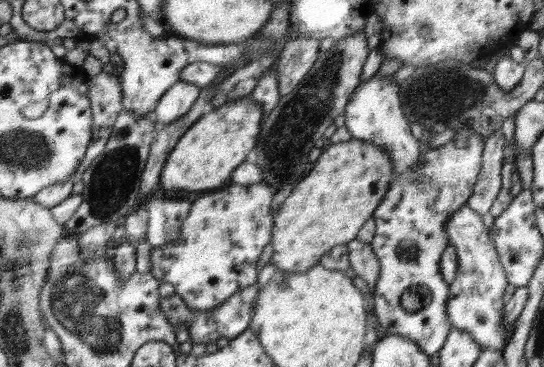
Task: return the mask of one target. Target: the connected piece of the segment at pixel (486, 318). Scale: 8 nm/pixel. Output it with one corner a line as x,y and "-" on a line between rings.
463,203
447,221
445,232
449,236
449,244
453,244
457,252
457,272
453,280
453,324
452,327
465,329
473,335
477,343
485,349
503,351
505,332
509,328
501,320
503,312
503,292
507,286
503,262
497,258
496,246
483,226
483,218
477,211

